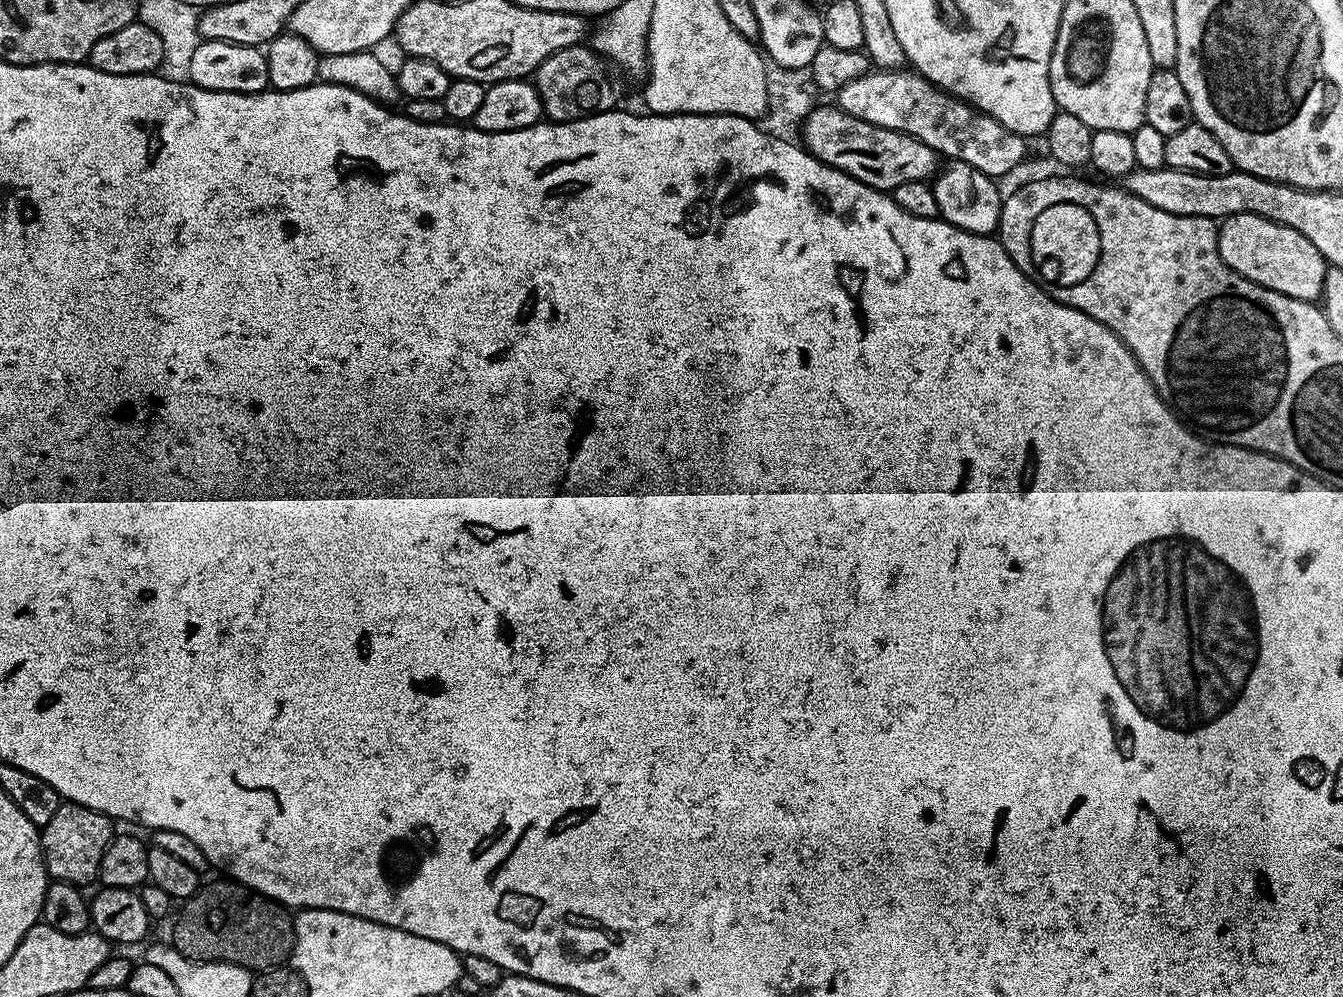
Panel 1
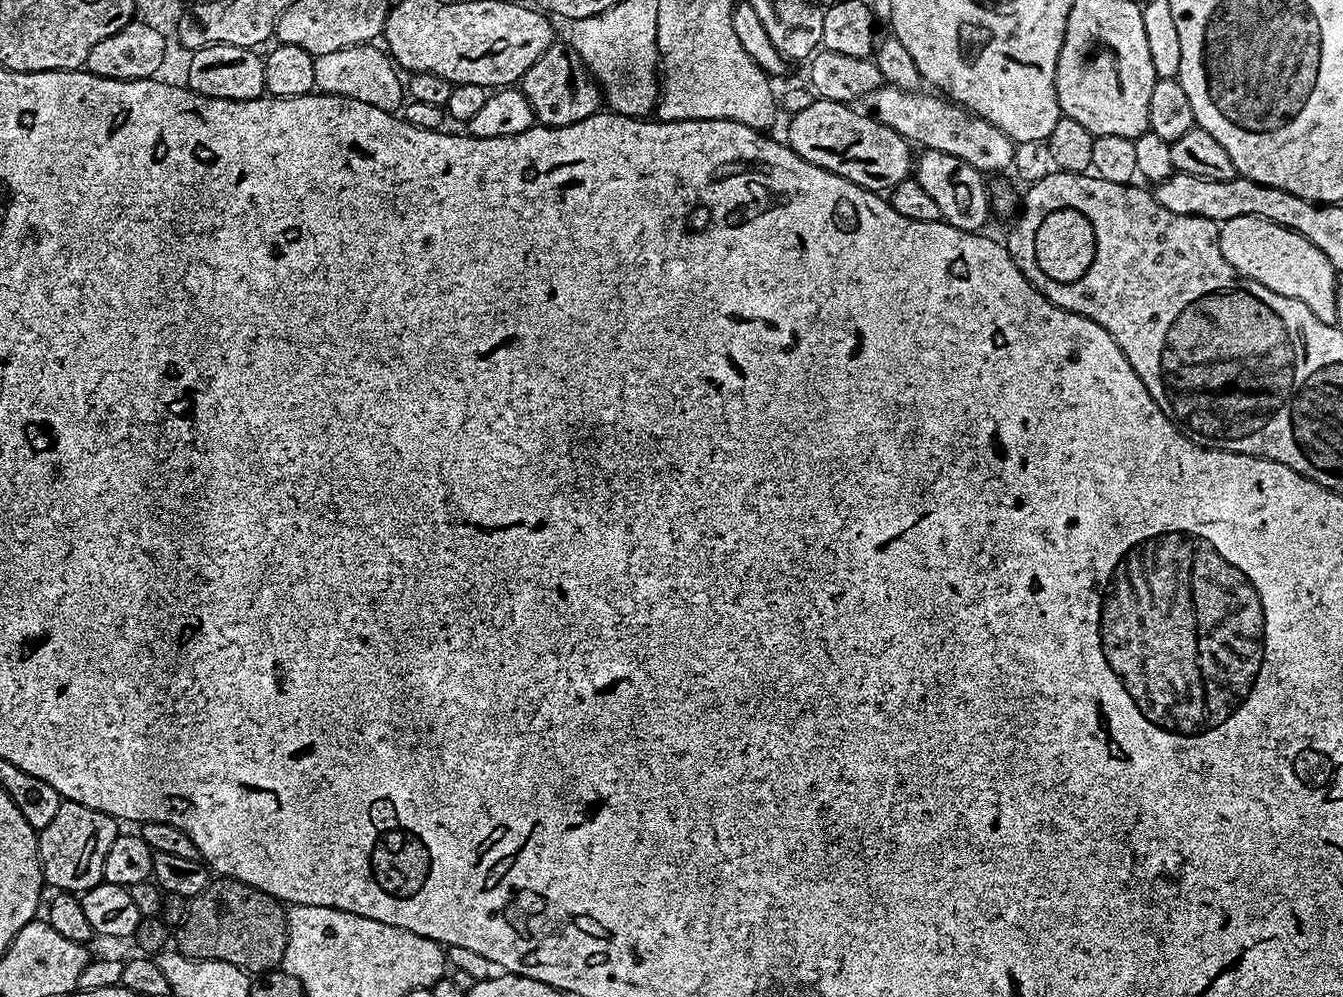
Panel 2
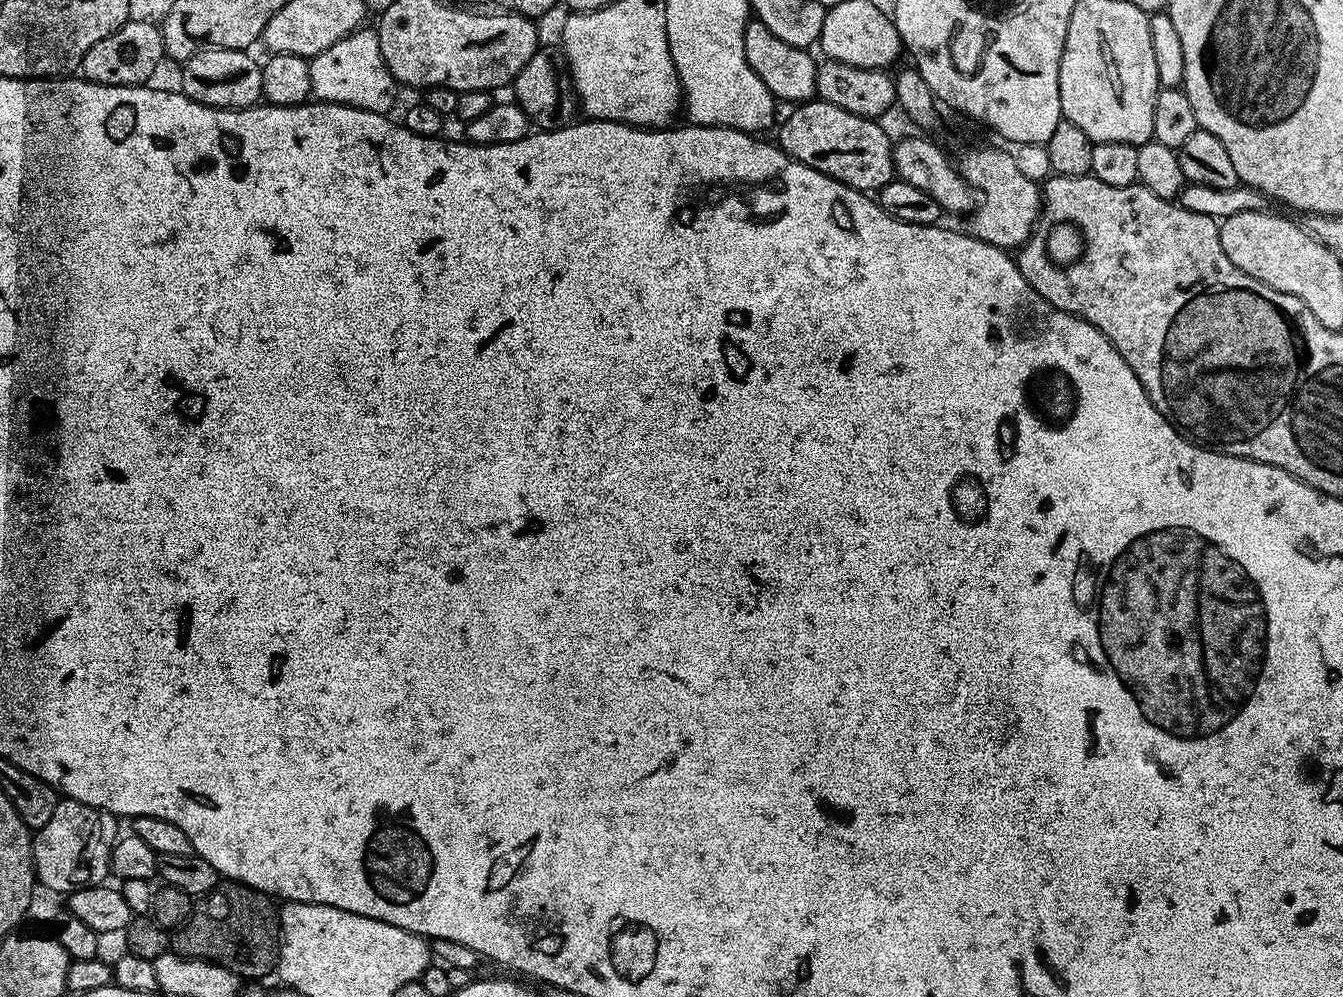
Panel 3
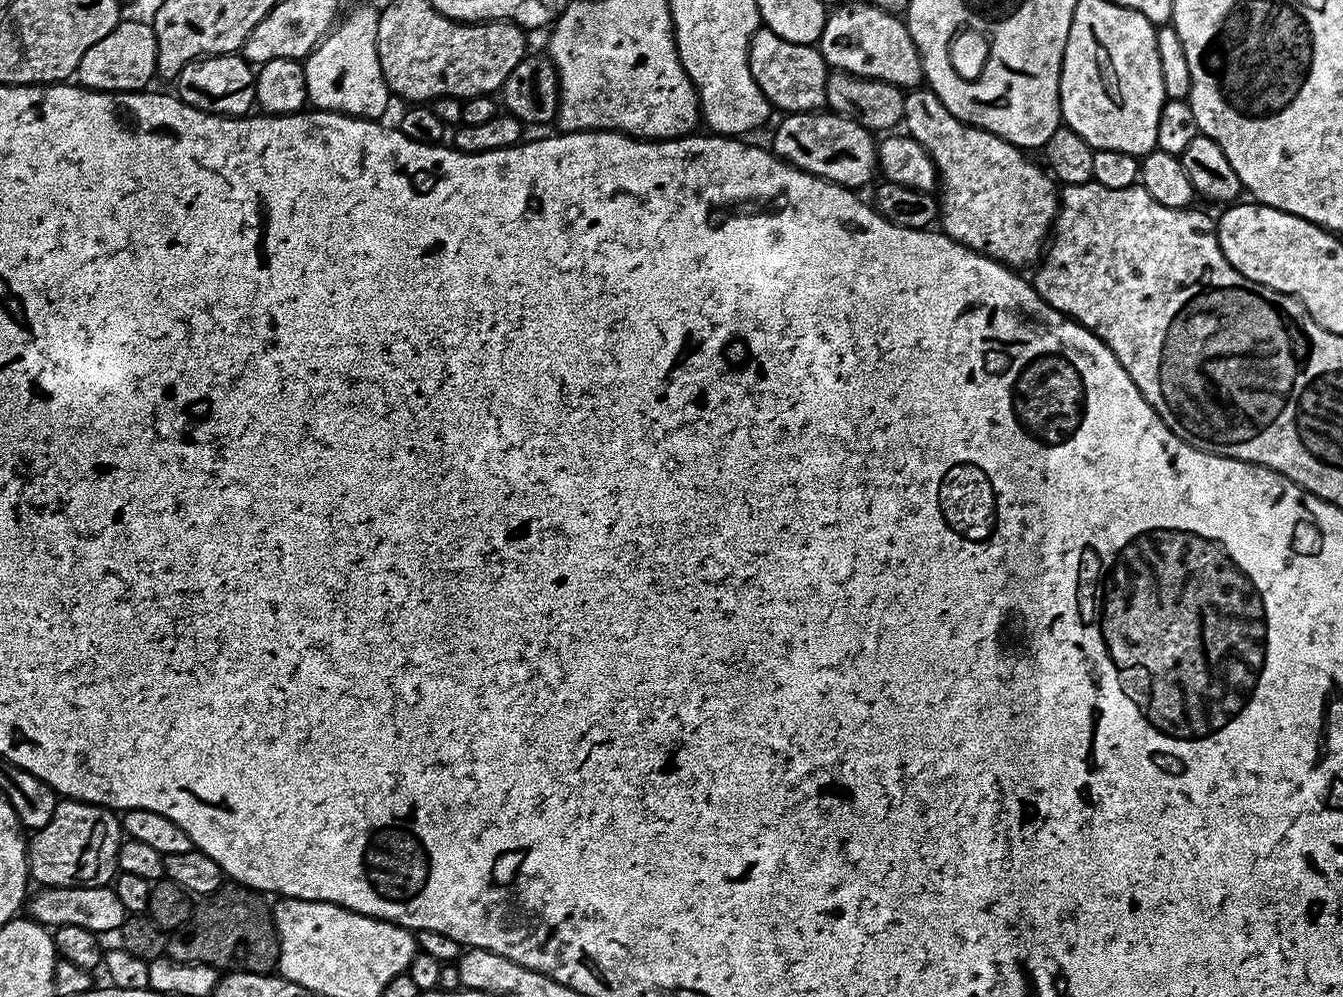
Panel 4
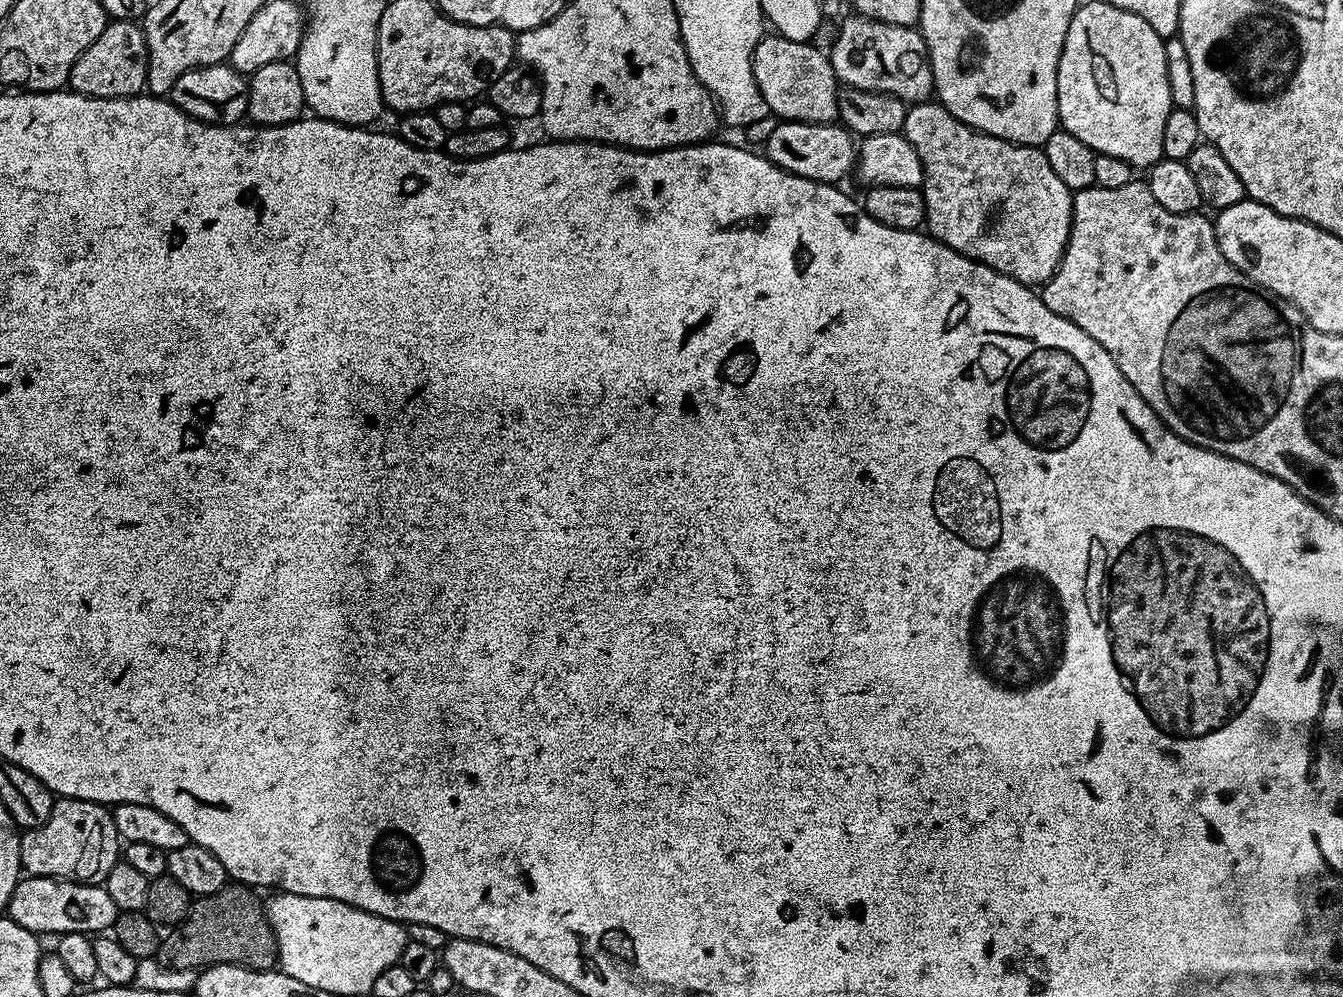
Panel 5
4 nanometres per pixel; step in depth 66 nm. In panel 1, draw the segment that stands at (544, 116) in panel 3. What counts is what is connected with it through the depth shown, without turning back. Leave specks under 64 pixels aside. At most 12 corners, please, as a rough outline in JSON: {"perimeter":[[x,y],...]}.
{"perimeter":[[583,43],[550,54],[534,83],[565,124],[620,100],[609,61]]}

